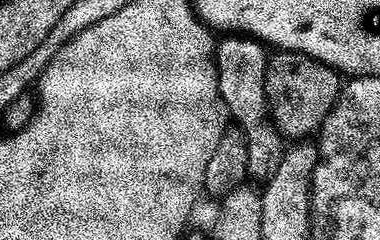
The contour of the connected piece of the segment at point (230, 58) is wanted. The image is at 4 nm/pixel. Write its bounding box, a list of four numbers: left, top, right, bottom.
[215,34,286,182]

